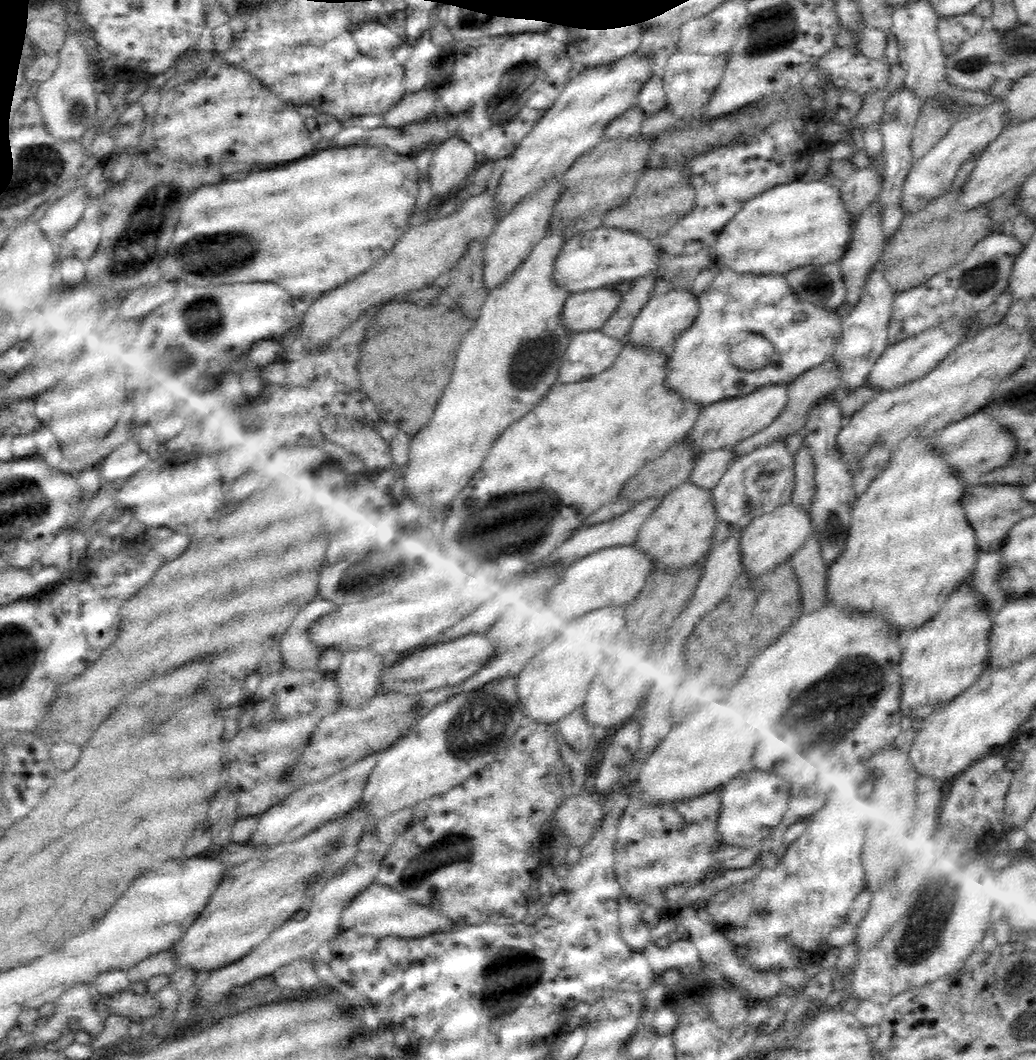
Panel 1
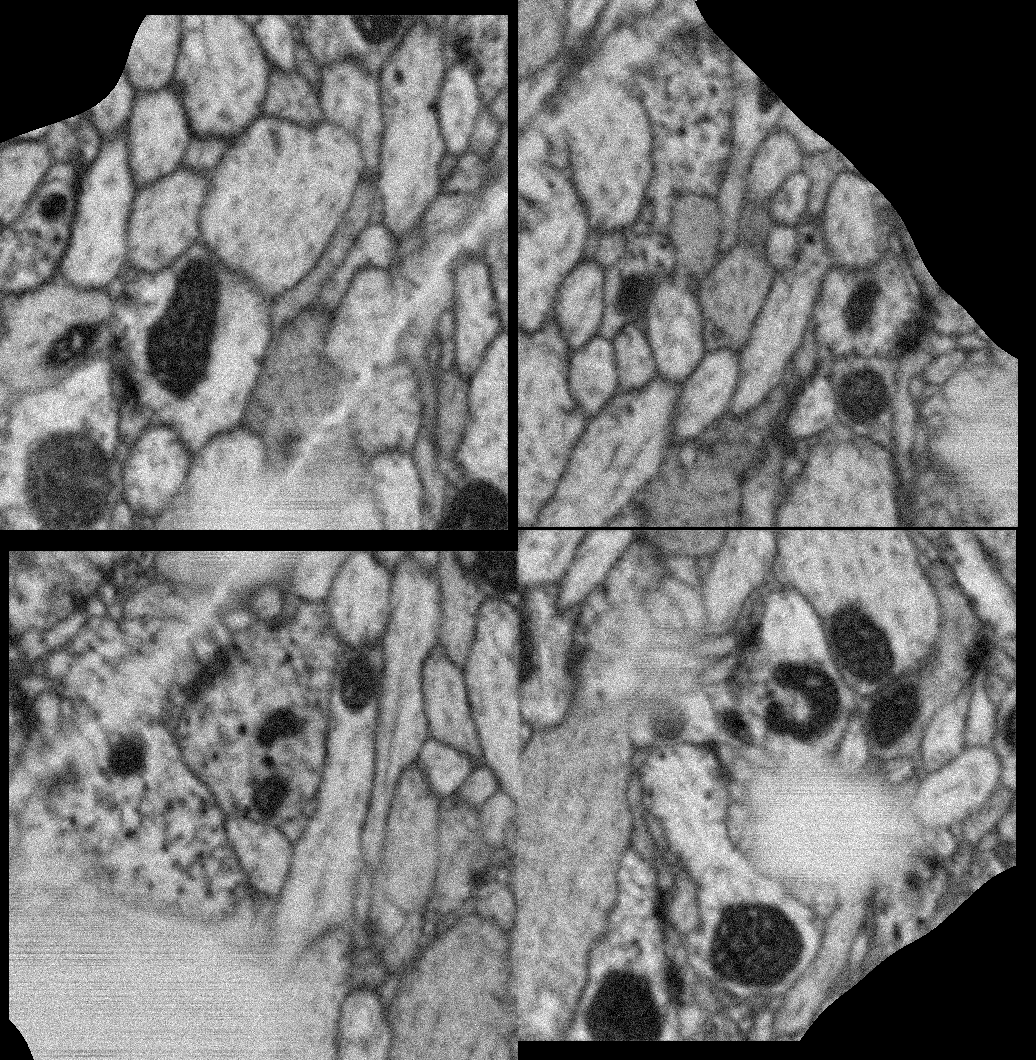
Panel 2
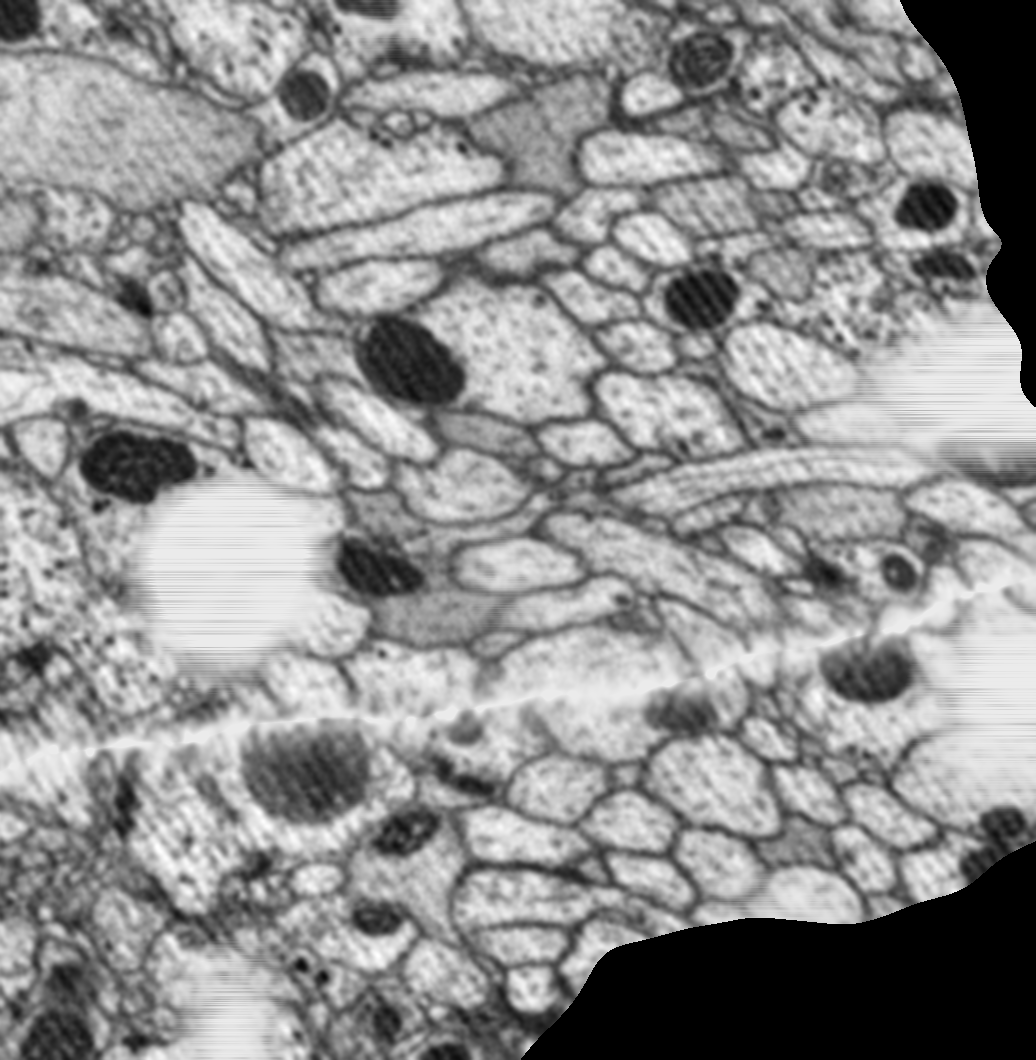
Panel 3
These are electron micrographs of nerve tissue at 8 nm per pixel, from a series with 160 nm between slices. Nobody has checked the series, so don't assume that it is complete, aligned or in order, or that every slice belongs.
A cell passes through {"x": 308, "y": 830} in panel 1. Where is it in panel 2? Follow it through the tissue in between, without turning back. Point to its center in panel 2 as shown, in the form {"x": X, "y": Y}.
{"x": 402, "y": 726}

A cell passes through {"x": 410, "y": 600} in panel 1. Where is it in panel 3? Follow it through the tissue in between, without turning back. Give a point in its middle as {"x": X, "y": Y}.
{"x": 231, "y": 256}

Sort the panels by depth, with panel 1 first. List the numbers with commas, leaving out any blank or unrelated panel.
1, 2, 3

